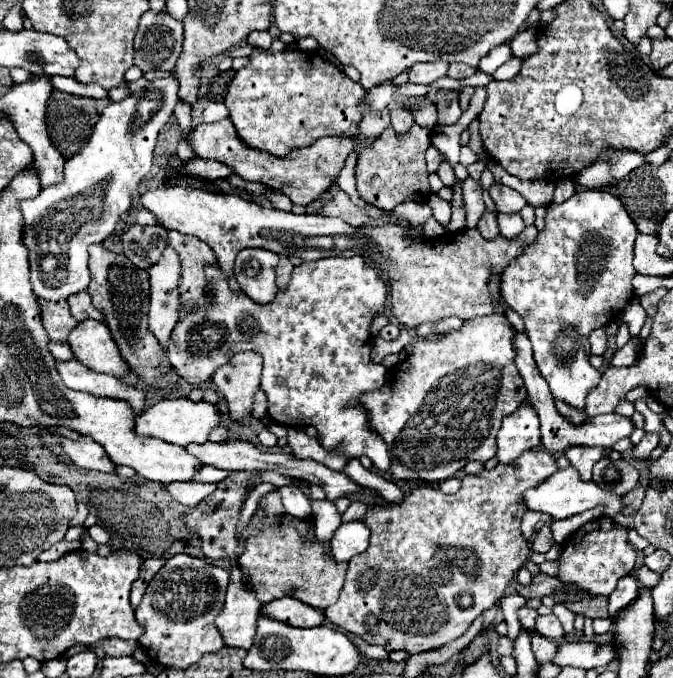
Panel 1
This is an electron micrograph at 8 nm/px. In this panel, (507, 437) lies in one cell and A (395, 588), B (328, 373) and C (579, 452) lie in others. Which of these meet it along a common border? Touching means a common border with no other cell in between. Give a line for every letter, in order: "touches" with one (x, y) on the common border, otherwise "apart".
A: touches (520, 455)
B: apart
C: apart

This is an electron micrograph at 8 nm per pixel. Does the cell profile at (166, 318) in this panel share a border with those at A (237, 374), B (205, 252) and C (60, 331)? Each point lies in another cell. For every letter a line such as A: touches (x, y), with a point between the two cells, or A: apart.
A: apart
B: touches (180, 276)
C: apart

